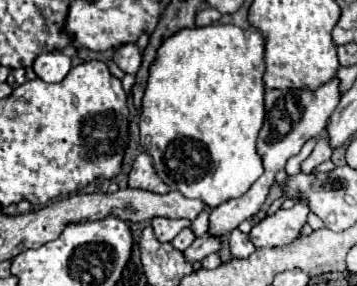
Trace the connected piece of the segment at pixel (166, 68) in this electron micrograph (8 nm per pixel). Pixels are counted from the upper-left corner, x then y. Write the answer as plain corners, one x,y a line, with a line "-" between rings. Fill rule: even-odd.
213,23
207,27
181,29
167,37
157,49
157,57
149,67
149,81
141,105
141,145
151,155
157,175
169,185
171,191
179,191
185,197
201,199
209,209
215,209
223,201
241,197
251,183
263,173
255,143
263,125
263,73
265,73
265,39
259,31
243,31
235,25
-
183,137
183,149
169,145
-
199,149
203,155
201,165
191,163
191,151

